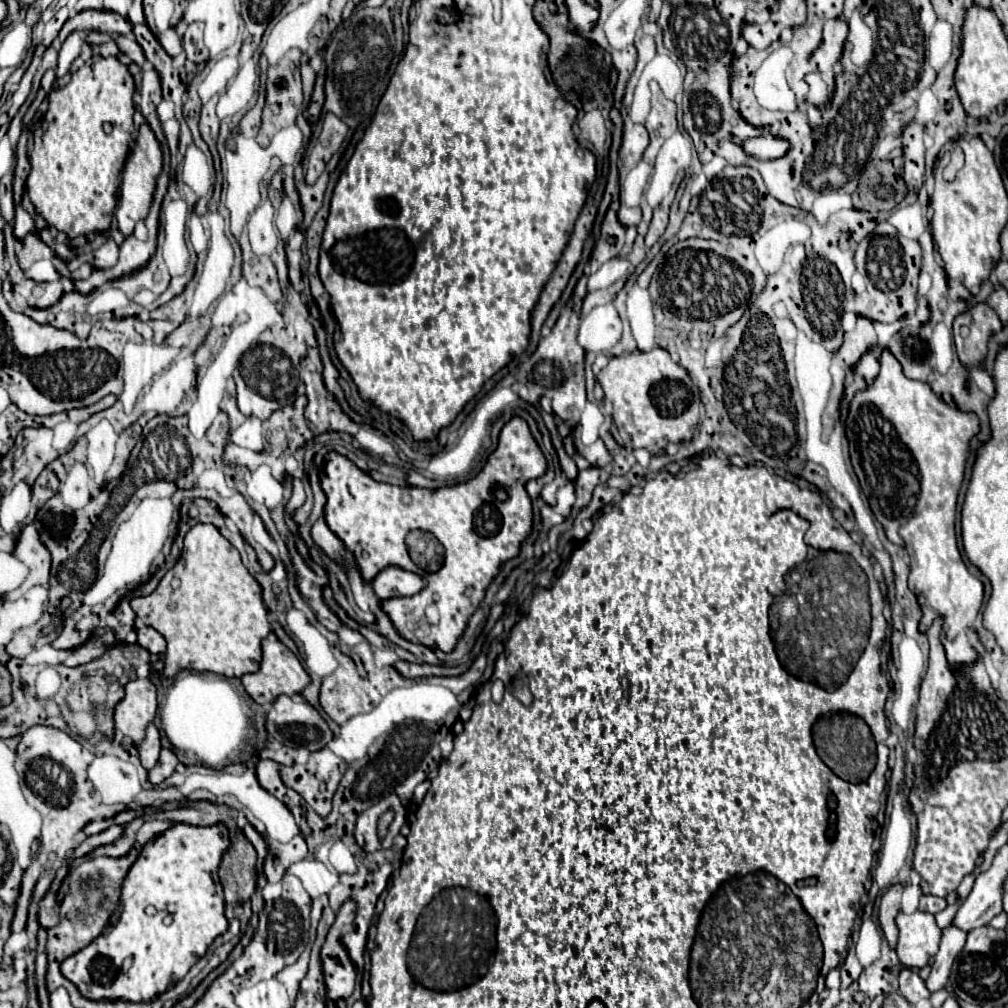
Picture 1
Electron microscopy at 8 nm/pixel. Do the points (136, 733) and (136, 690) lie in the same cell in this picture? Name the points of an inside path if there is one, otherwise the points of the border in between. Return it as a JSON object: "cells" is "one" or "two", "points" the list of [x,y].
{"cells":"one","points":[[133,712]]}

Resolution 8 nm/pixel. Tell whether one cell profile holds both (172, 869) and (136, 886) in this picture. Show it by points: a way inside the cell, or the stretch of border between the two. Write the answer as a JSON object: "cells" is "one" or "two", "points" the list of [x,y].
{"cells":"one","points":[[152,871]]}

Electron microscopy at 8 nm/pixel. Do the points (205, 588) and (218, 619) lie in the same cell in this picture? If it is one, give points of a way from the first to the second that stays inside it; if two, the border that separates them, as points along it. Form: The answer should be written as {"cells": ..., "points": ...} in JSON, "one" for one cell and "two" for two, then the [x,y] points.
{"cells":"one","points":[[207,604]]}

